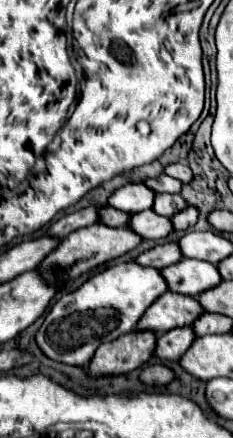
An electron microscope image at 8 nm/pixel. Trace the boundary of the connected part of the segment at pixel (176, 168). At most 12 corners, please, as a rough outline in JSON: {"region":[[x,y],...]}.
{"region":[[172,163],[164,169],[170,177],[192,179],[192,169],[186,163]]}

